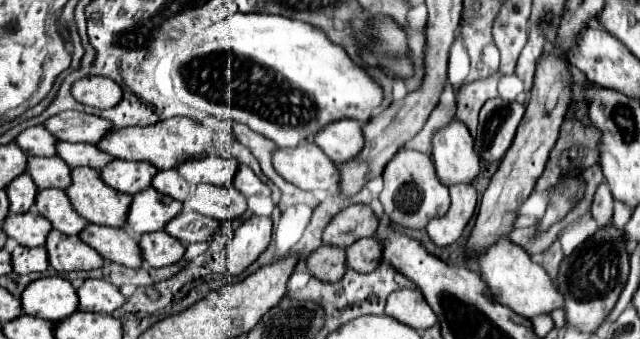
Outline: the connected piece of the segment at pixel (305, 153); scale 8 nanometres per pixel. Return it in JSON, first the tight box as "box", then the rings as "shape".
{"box":[271,142,339,192],"shape":[[[301,142],[295,148],[279,148],[271,154],[273,168],[287,182],[301,190],[335,192],[339,174],[333,162],[321,154],[313,142]]]}

